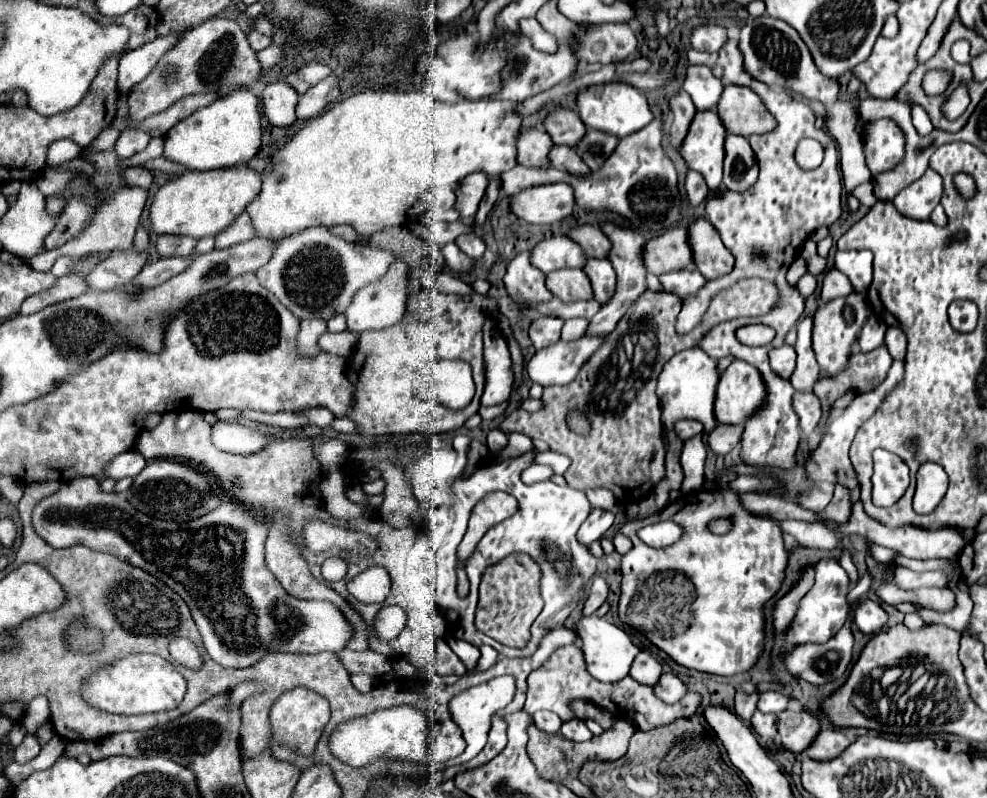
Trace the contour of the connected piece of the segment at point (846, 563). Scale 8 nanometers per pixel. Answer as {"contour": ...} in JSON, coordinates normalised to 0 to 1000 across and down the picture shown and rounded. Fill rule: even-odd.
{"contour":[[[853,687],[851,708],[857,714],[861,726],[861,732],[863,734],[866,733],[870,727],[869,717],[866,708],[863,704],[861,693],[856,687]]]}

